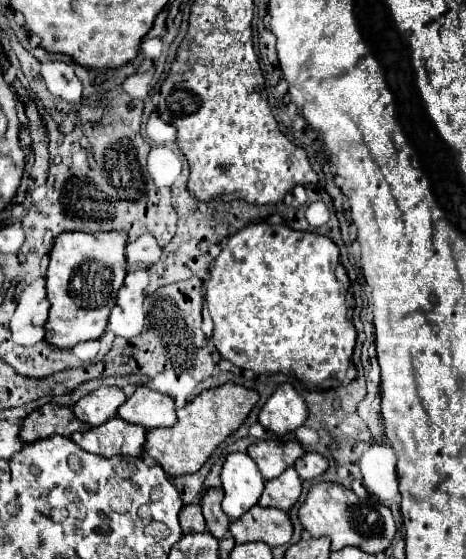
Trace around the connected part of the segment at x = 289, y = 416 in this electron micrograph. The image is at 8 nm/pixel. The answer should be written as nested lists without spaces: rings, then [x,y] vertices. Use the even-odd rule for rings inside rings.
[[[279,385],[259,411],[259,423],[277,435],[285,435],[301,427],[307,419],[307,405],[289,385]]]

